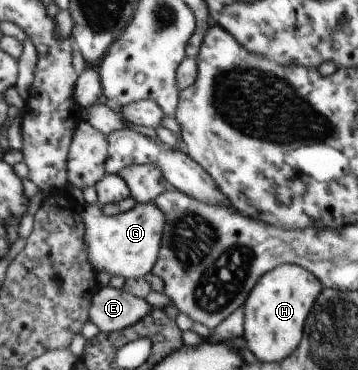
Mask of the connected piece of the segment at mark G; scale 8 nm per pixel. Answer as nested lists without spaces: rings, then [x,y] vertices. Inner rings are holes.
[[[156,201],[137,203],[135,209],[125,213],[107,215],[103,206],[85,204],[87,223],[87,247],[89,257],[97,273],[105,271],[111,275],[122,275],[127,280],[141,278],[153,272],[164,248],[167,213],[161,211]]]

